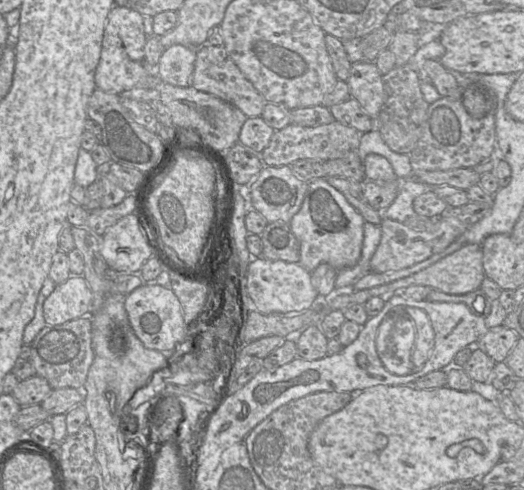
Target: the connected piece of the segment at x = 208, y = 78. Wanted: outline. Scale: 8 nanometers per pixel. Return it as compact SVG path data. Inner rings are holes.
M204 44L196 50L191 86L197 90L213 94L239 108L247 117L261 116L266 100L253 84L243 75L227 53L224 45Z

